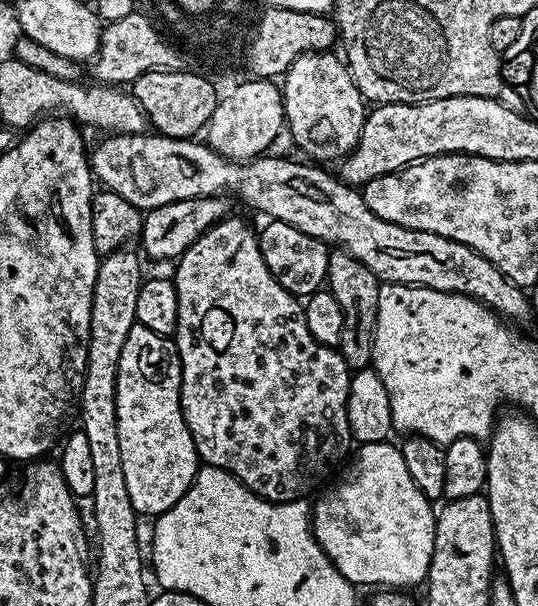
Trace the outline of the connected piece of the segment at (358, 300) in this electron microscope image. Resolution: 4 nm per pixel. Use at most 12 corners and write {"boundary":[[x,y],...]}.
{"boundary":[[330,251],[325,286],[340,301],[337,352],[351,372],[374,358],[380,281]]}

